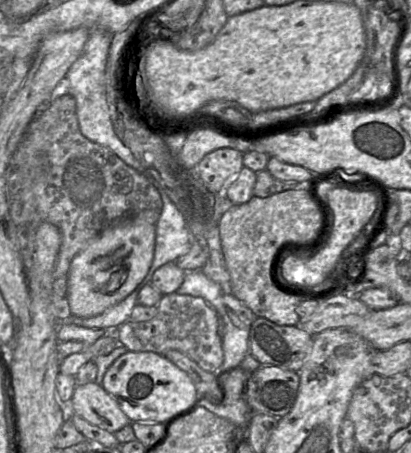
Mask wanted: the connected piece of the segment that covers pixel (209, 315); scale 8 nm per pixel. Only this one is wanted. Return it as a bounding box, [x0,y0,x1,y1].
[115,294,223,373]

